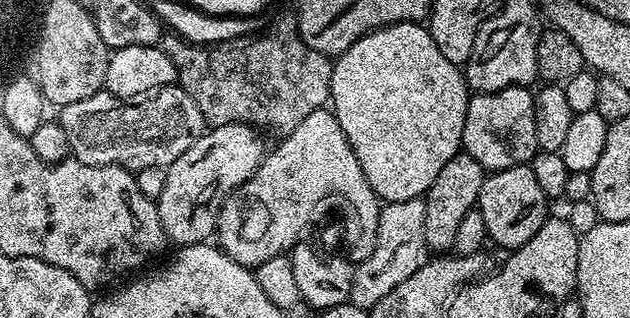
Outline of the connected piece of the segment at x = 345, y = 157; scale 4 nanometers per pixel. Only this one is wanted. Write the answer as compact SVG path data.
M331 110L310 113L277 143L255 173L220 206L215 238L221 251L249 269L257 269L279 255L287 256L301 242L300 234L309 230L304 223L308 211L328 191L340 191L340 195L352 199L370 227L378 227L381 200L370 189L370 181L366 181L366 173L362 173L362 165L358 165L358 157L354 157L354 149L350 149L350 141L346 141L346 133L342 133L342 125L338 125Z

